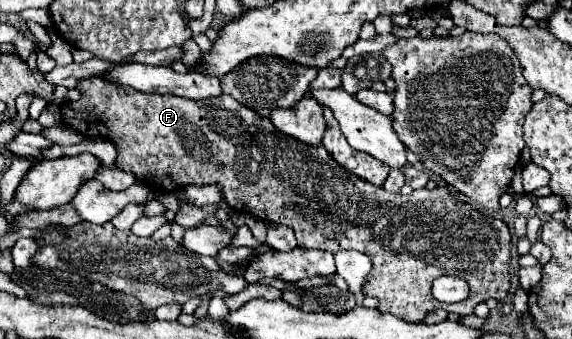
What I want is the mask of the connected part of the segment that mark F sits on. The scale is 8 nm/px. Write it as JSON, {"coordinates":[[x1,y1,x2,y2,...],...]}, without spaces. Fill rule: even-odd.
{"coordinates":[[98,77,82,79,76,89,82,93,80,99,72,103,68,101,60,107,64,125,84,137,104,137,112,141,118,151,118,169,136,175,150,187,164,185,166,177,178,187,220,185,222,195,232,209,238,213,252,213,268,223,292,227,298,247,302,249,320,249,332,255,344,249,354,249,370,255,372,271,366,279,366,295,380,299,378,309,382,313,392,313,412,323,422,321,422,317,436,307,456,315,470,315,478,303,484,303,490,297,504,301,510,291,508,267,512,245,508,225,460,201,460,197,448,187,420,189,410,195,388,193,386,189,374,187,336,165,322,145,318,149,310,149,308,145,278,133,270,119,258,117,258,113,240,105,230,95,194,101,174,95,118,89,118,85,106,85,106,81,98,81],[442,275,462,277,470,287,468,299,452,305,436,301,430,287,432,281]]}

